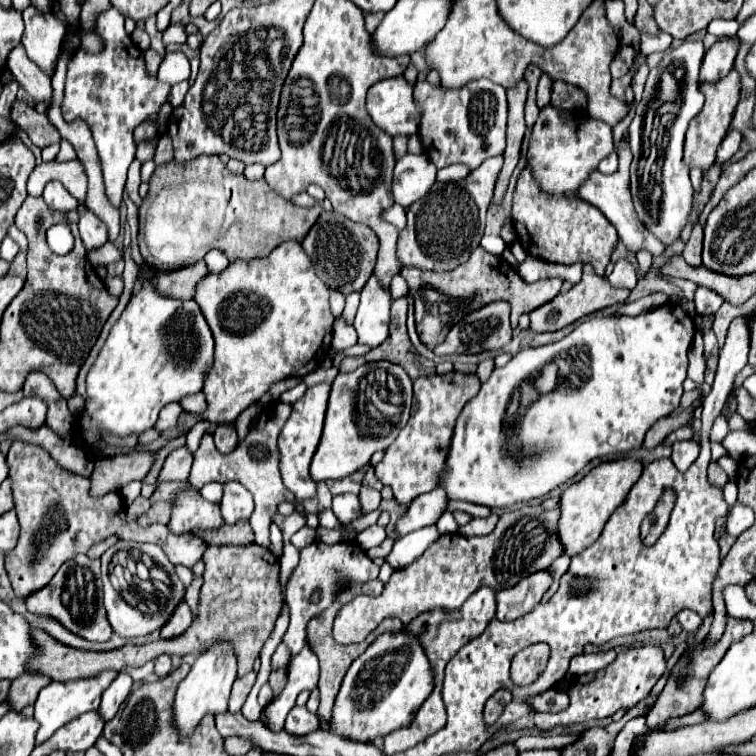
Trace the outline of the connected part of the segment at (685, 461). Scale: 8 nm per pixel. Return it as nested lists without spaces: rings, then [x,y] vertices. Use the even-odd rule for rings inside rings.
[[[678,441],[672,445],[672,461],[680,471],[686,471],[698,457],[700,443],[698,441]]]

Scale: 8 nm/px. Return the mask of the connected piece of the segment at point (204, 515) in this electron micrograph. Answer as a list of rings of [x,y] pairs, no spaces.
[[[196,489],[184,491],[174,501],[172,519],[168,527],[174,533],[190,533],[196,527],[202,529],[218,529],[224,523],[220,515],[220,507],[202,499]]]

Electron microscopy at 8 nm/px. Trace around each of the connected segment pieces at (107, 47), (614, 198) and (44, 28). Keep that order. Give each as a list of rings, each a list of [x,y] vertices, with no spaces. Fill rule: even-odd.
[[[110,7],[96,17],[96,35],[102,41],[100,53],[88,53],[82,47],[72,55],[66,73],[64,101],[62,101],[62,117],[64,121],[82,119],[94,137],[106,197],[112,205],[122,205],[122,191],[126,183],[126,171],[134,161],[136,145],[134,145],[134,129],[144,123],[156,123],[156,131],[162,135],[166,131],[166,123],[158,123],[158,111],[168,101],[170,85],[160,83],[156,75],[148,75],[144,53],[132,43],[130,35],[124,31],[124,17],[118,9]]]
[[[624,135],[622,141],[618,143],[618,173],[612,175],[604,175],[598,169],[590,171],[588,179],[576,189],[576,197],[598,207],[606,219],[616,227],[618,237],[624,241],[624,245],[636,253],[638,249],[648,249],[652,255],[660,255],[664,251],[664,245],[658,237],[654,237],[652,233],[648,233],[648,229],[644,229],[644,225],[640,225],[640,219],[636,217],[636,211],[632,209],[632,197],[630,197],[630,189],[628,189],[628,169],[630,169],[630,161],[632,161],[632,151],[628,145],[628,137]]]
[[[36,7],[24,9],[24,37],[22,45],[28,57],[48,75],[54,73],[54,63],[58,59],[64,41],[64,23],[52,13],[42,13]]]

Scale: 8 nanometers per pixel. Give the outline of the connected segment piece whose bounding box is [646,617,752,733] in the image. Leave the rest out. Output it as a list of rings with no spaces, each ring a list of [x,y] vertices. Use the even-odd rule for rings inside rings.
[[[728,617],[728,627],[726,627],[726,631],[724,631],[724,635],[722,635],[722,639],[720,639],[718,645],[706,647],[704,643],[700,643],[694,651],[684,653],[684,655],[680,657],[678,665],[672,669],[672,677],[668,679],[664,691],[660,693],[660,697],[658,697],[658,701],[656,701],[656,705],[654,705],[654,709],[652,709],[652,711],[648,713],[648,717],[646,717],[646,719],[648,719],[648,725],[650,725],[650,727],[648,727],[648,733],[658,731],[668,719],[672,719],[672,717],[682,717],[682,715],[686,715],[686,713],[692,713],[692,711],[696,711],[696,709],[702,705],[702,693],[704,693],[708,675],[710,675],[712,669],[722,661],[722,657],[726,655],[726,651],[730,649],[732,643],[742,641],[746,635],[750,635],[750,629],[752,629],[752,623],[750,623],[750,621],[740,621],[740,619]]]

